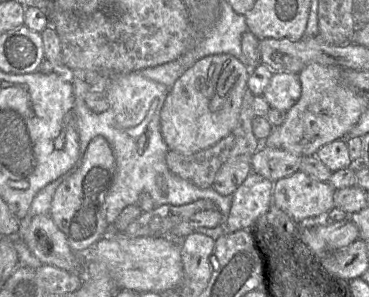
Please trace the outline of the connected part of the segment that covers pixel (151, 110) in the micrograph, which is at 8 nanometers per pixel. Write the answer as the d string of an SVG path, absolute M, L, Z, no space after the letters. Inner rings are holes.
M140 72L103 76L103 80L96 88L92 88L80 77L72 77L71 82L79 134L78 161L65 174L46 185L36 194L27 215L21 220L22 226L27 226L36 215L50 213L53 196L58 186L79 170L91 140L97 136L103 136L112 147L116 161L115 179L105 199L106 221L109 226L114 224L125 207L138 204L140 195L146 192L152 197L156 206L165 204L181 206L200 199L209 199L222 214L222 222L213 228L199 227L194 232L209 236L213 240L230 233L227 217L232 205L232 195L223 196L213 187L199 188L173 174L167 167L166 154L170 150L160 129L160 113L169 92L167 86L144 77ZM91 89L101 89L105 92L109 101L108 110L95 113L89 109L85 97ZM164 183L168 187L167 193L163 193L160 189L160 185Z

